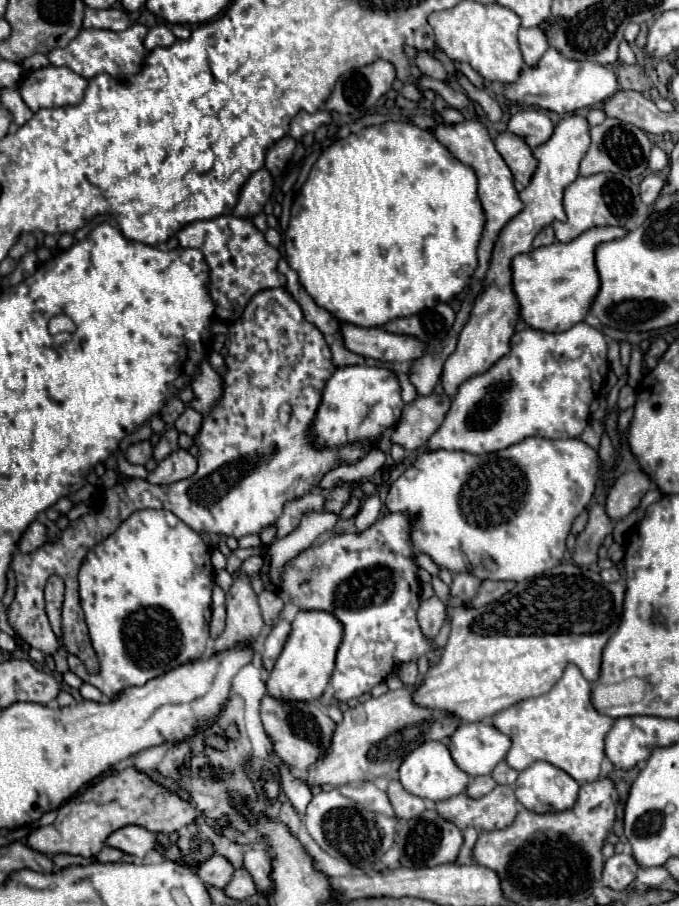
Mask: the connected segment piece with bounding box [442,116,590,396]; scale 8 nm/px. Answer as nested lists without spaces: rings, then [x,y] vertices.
[[[568,116],[556,124],[554,136],[546,144],[542,144],[534,150],[534,156],[538,158],[538,168],[536,168],[530,184],[520,192],[520,200],[526,206],[500,232],[500,238],[494,246],[488,274],[484,278],[484,290],[474,302],[470,320],[460,332],[456,350],[448,356],[448,360],[444,364],[442,386],[448,396],[454,396],[462,382],[466,382],[468,378],[472,378],[476,374],[486,372],[506,352],[510,352],[510,338],[514,334],[516,324],[520,322],[520,304],[512,290],[512,268],[510,268],[512,258],[518,254],[530,252],[534,236],[544,226],[552,224],[554,220],[566,220],[566,214],[562,208],[562,192],[568,184],[572,184],[578,178],[580,160],[588,152],[588,146],[590,146],[590,126],[588,126],[586,118]]]

